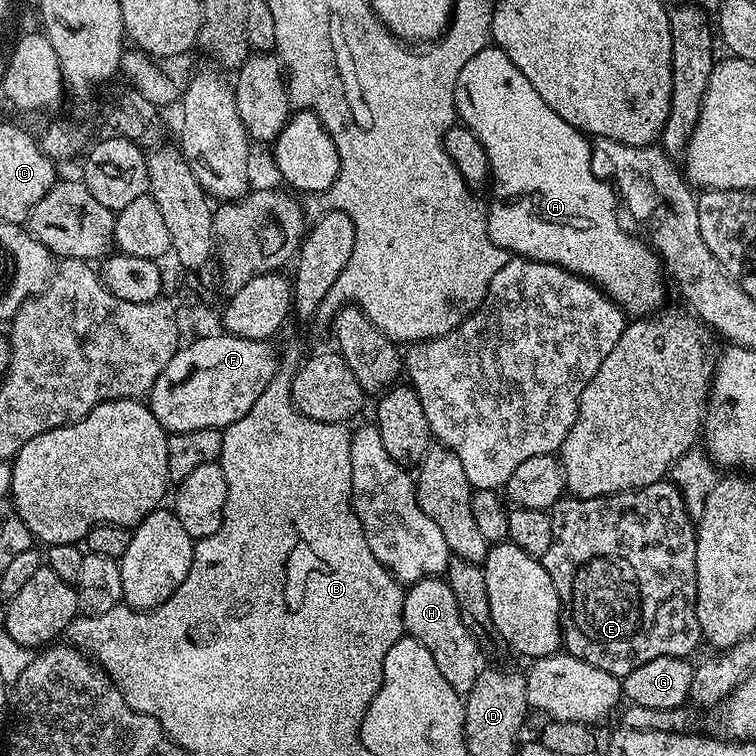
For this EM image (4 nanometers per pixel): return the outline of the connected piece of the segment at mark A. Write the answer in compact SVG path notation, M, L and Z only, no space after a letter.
M495 46L483 48L462 66L454 102L459 123L482 142L482 150L486 150L490 162L492 201L486 204L486 215L488 233L494 243L513 257L562 266L576 276L591 280L629 317L653 315L664 300L666 273L662 261L645 241L643 244L638 237L620 228L622 212L618 207L618 193L607 179L597 176L592 169L589 137L570 126L566 118L558 118L558 114L542 102L542 94L530 86L530 78Z

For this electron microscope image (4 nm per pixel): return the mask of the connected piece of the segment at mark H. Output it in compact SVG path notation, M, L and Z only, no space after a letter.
M429 578L420 580L417 584L407 585L404 594L404 631L413 636L434 658L442 678L454 686L454 690L466 694L474 686L478 678L482 661L480 661L481 641L470 634L470 630L462 623L458 614L458 602L454 590L450 590L447 579Z

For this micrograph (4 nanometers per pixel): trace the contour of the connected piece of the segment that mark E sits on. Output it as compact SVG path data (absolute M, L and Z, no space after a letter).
M665 478L645 488L636 488L633 492L616 492L612 496L595 496L594 498L561 498L550 509L552 518L552 541L550 550L542 558L545 570L554 582L554 590L558 590L560 599L560 634L563 651L574 658L582 658L582 662L590 662L590 666L598 666L598 670L606 670L606 674L626 677L630 670L638 670L645 662L663 656L691 657L691 652L702 644L698 614L696 613L696 595L698 594L698 578L696 577L696 524L684 505L682 494L671 479Z

